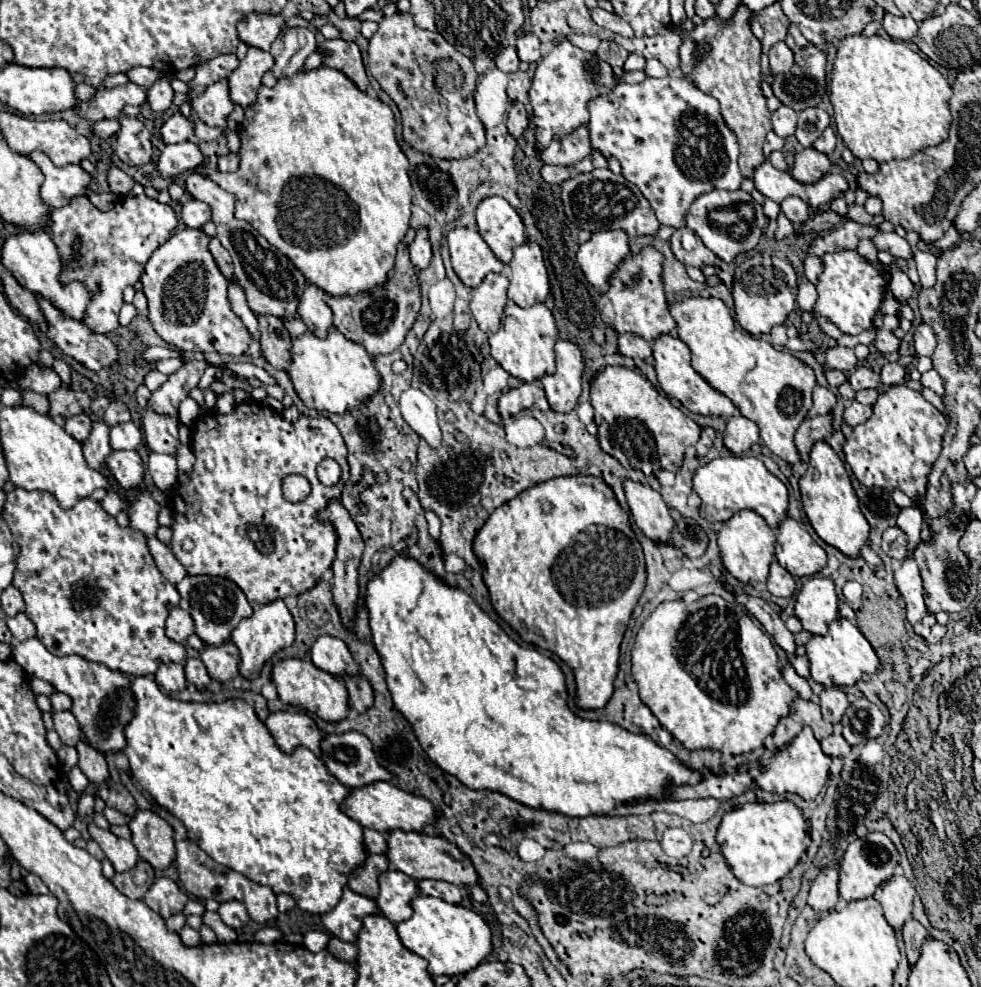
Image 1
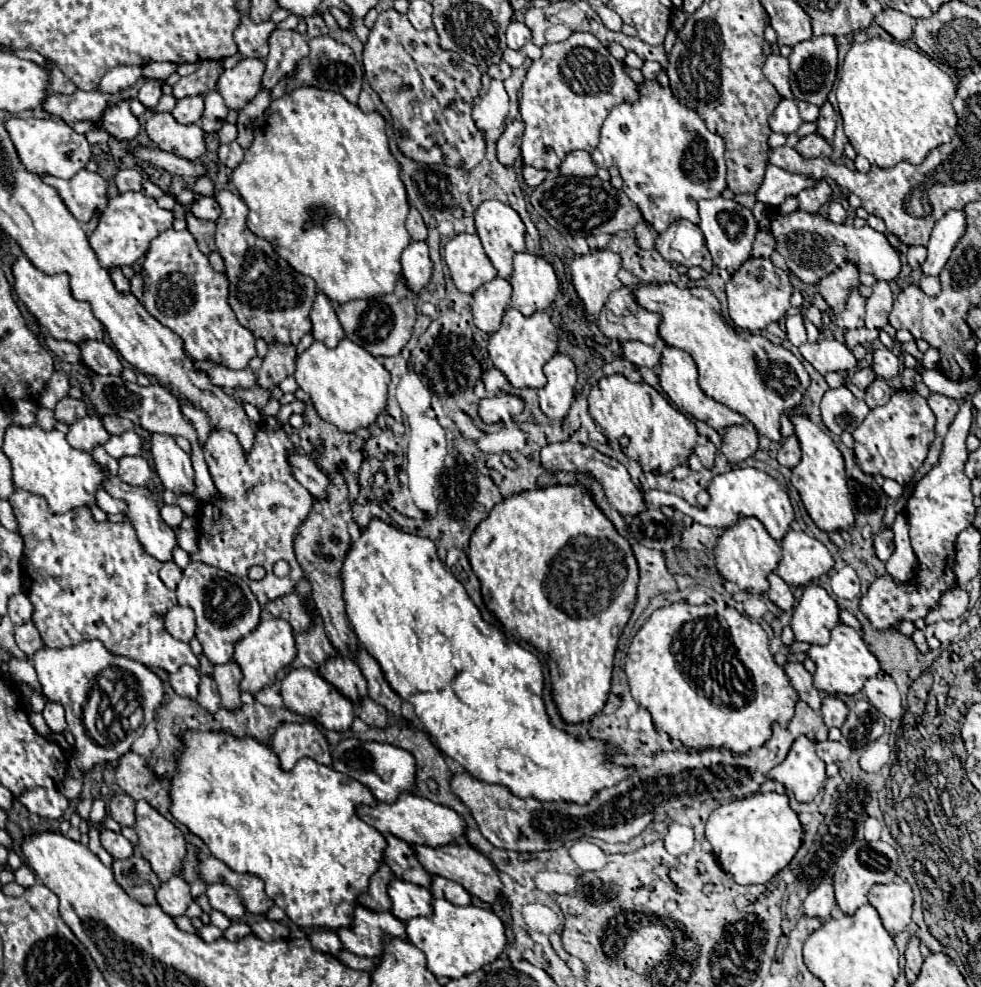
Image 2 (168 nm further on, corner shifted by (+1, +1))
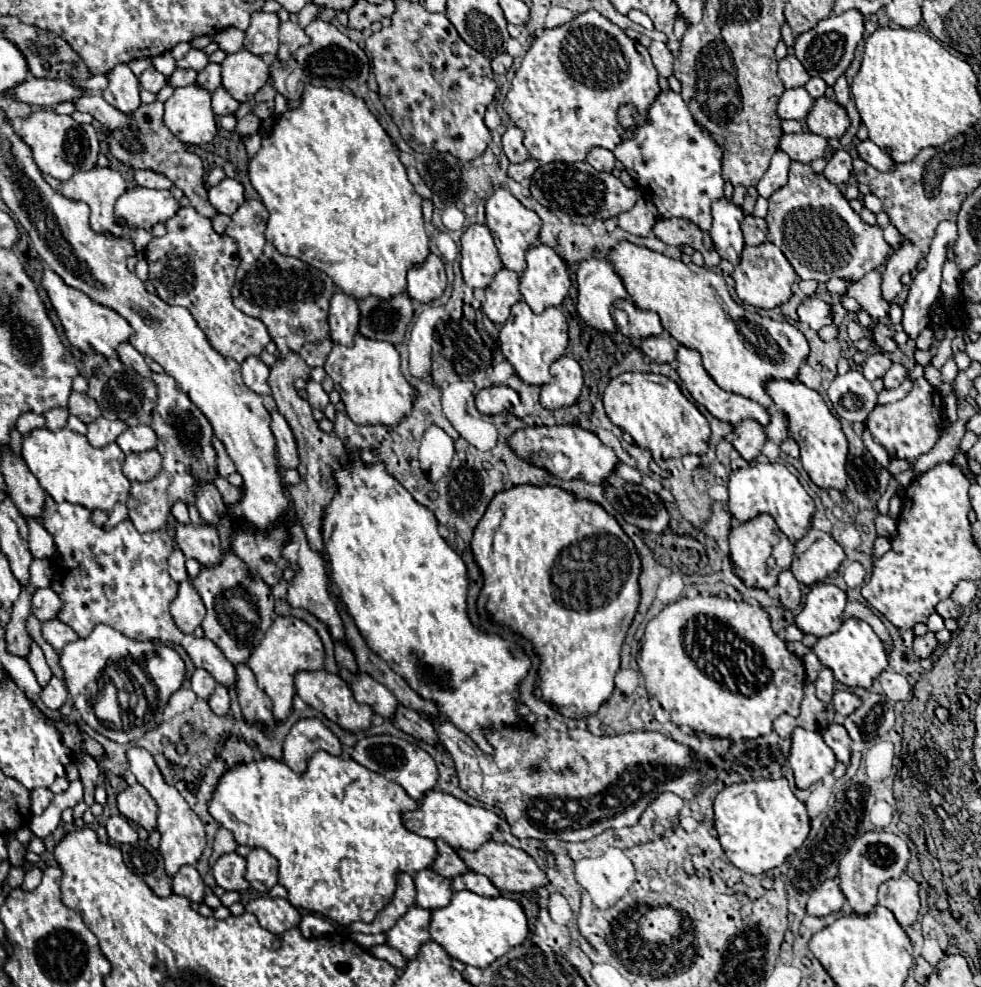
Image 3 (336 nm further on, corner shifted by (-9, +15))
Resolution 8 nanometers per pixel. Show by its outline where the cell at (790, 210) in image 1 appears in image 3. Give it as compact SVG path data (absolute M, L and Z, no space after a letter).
M837 149L831 157L831 161L827 163L823 175L829 179L829 181L835 181L835 185L841 185L841 183L847 183L849 175L851 175L851 169L853 169L853 159L847 151L843 149Z

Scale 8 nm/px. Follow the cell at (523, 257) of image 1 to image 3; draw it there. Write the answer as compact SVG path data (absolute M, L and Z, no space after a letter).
M537 245L527 251L527 269L521 275L521 295L533 313L543 313L547 307L557 307L571 287L567 263L547 245Z

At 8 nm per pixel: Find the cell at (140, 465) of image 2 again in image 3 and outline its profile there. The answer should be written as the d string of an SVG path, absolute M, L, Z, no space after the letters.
M151 449L151 451L127 455L125 465L123 465L123 475L125 475L129 481L145 483L145 481L151 481L151 479L159 473L159 469L161 469L159 451Z

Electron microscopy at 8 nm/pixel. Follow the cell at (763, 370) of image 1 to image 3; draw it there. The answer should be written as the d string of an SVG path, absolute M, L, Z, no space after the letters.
M619 241L601 257L621 277L631 301L645 311L655 311L669 335L683 347L697 349L703 355L705 371L715 383L731 393L771 407L773 401L763 389L767 377L797 379L797 369L809 353L803 333L787 321L773 321L735 303L727 291L725 279L707 267L683 263L663 253L639 247L631 241Z

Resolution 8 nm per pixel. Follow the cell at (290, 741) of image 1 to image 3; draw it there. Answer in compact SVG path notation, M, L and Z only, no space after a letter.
M319 719L297 721L291 727L289 735L285 737L283 745L285 765L297 775L301 775L307 769L307 759L317 751L325 751L329 755L341 755L341 743Z

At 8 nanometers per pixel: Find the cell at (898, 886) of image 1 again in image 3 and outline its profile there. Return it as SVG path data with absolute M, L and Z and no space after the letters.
M903 875L895 881L885 881L879 887L879 905L887 907L899 925L913 925L919 915L919 885Z

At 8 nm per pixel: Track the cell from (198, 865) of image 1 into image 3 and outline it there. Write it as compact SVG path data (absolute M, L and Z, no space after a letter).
M253 849L247 857L245 877L253 889L265 895L273 885L277 885L277 859L265 849Z

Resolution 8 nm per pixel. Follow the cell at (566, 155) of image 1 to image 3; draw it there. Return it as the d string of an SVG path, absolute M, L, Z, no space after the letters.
M595 147L595 149L591 149L591 153L587 155L587 163L589 163L593 169L597 169L597 171L611 173L613 167L615 167L615 157L613 157L611 151Z

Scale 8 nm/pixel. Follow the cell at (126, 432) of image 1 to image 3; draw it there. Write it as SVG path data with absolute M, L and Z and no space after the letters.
M137 425L123 431L117 439L117 445L123 453L141 453L157 447L157 435L149 425Z

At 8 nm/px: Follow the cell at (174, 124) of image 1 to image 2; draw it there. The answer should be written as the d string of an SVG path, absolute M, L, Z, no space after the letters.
M201 95L189 97L189 99L179 99L175 109L171 111L171 115L181 125L197 123L201 119L201 115L203 115L203 99L201 99Z

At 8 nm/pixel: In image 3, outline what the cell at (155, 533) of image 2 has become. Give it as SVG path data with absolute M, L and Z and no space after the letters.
M177 525L177 545L187 559L197 559L203 567L219 565L223 559L223 551L219 545L217 529L207 525Z

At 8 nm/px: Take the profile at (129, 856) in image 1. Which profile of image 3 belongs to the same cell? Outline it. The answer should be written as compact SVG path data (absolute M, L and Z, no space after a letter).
M115 815L109 817L107 821L107 833L115 843L135 843L137 841L137 831L131 829L131 825L127 823L127 819L123 815Z

